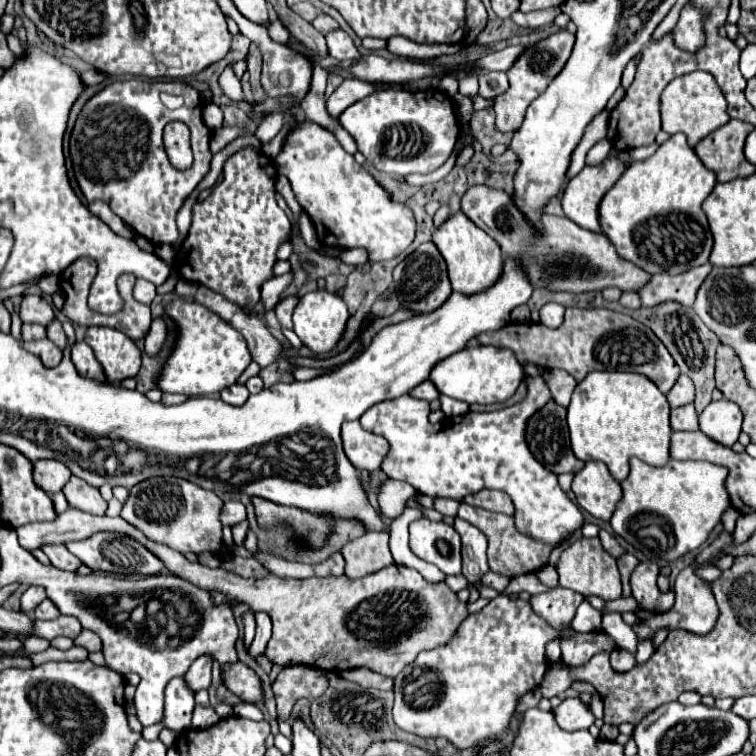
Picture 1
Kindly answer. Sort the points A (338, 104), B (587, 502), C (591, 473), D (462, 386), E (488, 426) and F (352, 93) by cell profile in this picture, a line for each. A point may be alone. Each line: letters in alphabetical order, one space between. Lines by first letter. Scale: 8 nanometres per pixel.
A F
B C
D
E

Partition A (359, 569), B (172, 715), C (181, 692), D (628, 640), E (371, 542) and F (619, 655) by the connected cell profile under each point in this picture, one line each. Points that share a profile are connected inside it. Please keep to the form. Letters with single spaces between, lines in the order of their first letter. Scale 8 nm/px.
A E
B C
D
F

